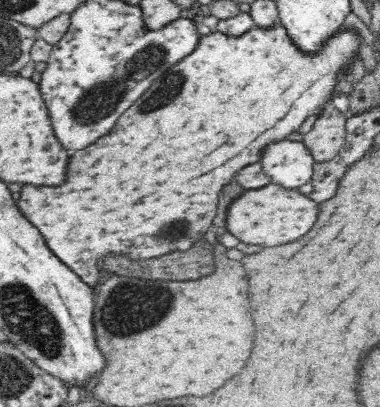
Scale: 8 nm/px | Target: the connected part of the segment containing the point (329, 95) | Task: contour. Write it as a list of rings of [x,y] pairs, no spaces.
[[[281,20],[272,21],[271,24],[255,24],[253,28],[249,28],[247,32],[243,32],[243,34],[239,34],[235,36],[234,34],[230,34],[227,32],[221,32],[218,29],[213,29],[210,34],[201,35],[197,38],[195,48],[191,50],[187,54],[187,56],[183,56],[179,62],[175,64],[171,64],[169,68],[167,68],[166,72],[161,74],[159,78],[156,78],[154,82],[150,85],[150,87],[139,97],[139,100],[117,120],[117,124],[115,124],[115,128],[109,132],[109,136],[105,136],[105,138],[101,138],[101,140],[97,140],[95,144],[91,144],[91,148],[83,148],[83,150],[79,150],[79,152],[75,152],[73,154],[73,158],[71,158],[71,176],[69,176],[69,180],[67,180],[67,184],[65,186],[59,186],[59,188],[53,188],[53,190],[47,190],[47,188],[35,188],[35,186],[23,186],[23,190],[21,190],[21,200],[19,200],[19,208],[23,208],[23,214],[43,232],[43,236],[45,236],[45,240],[47,240],[47,244],[49,244],[49,248],[65,262],[65,264],[71,264],[71,268],[75,268],[75,273],[79,272],[79,277],[83,278],[83,281],[86,281],[87,284],[94,286],[95,283],[98,283],[100,278],[97,272],[93,270],[95,266],[95,260],[97,258],[101,258],[103,254],[107,254],[107,252],[113,252],[113,250],[123,250],[123,252],[129,252],[129,254],[133,254],[133,256],[141,256],[141,258],[151,258],[151,256],[159,256],[159,254],[165,254],[165,252],[171,252],[171,250],[187,250],[189,249],[193,242],[197,240],[197,238],[201,237],[205,232],[207,232],[207,228],[211,226],[211,220],[215,218],[215,214],[217,214],[217,202],[219,202],[219,194],[221,194],[221,190],[227,186],[227,184],[231,184],[233,182],[233,176],[241,170],[241,168],[245,168],[245,166],[249,166],[249,164],[253,164],[253,162],[259,162],[261,160],[261,156],[265,154],[267,151],[267,146],[271,148],[271,144],[275,144],[275,142],[283,142],[286,140],[290,134],[299,131],[299,127],[305,120],[309,120],[309,118],[315,118],[315,116],[319,116],[322,112],[329,106],[328,104],[333,100],[333,94],[335,94],[335,90],[338,89],[337,84],[339,84],[339,74],[351,74],[351,70],[353,70],[353,66],[355,66],[355,62],[359,60],[359,50],[361,50],[361,46],[363,46],[363,38],[361,34],[358,32],[353,32],[353,30],[345,30],[342,28],[343,24],[339,26],[339,28],[335,28],[331,33],[328,33],[327,36],[323,38],[313,48],[312,50],[306,50],[305,48],[299,48],[297,41],[293,39],[293,36],[290,35],[289,32],[286,32],[286,25],[282,23]]]

